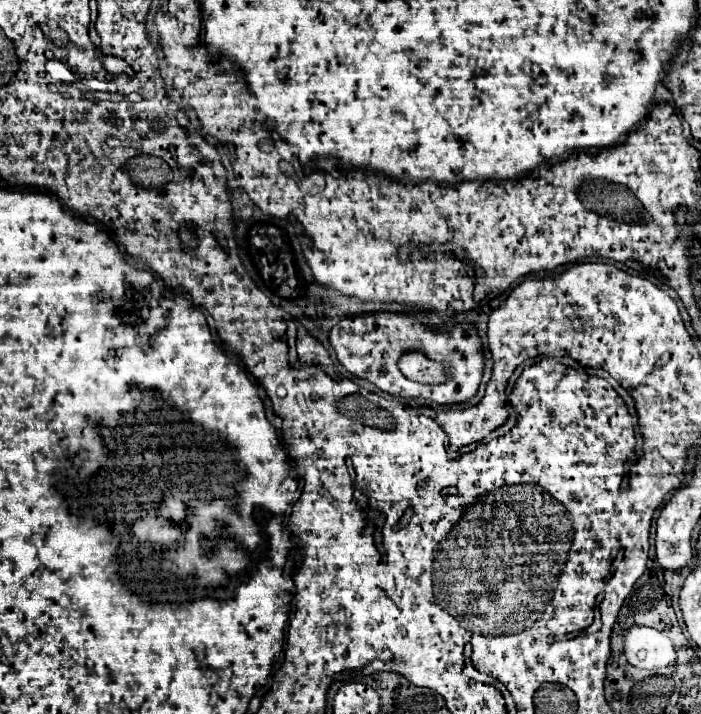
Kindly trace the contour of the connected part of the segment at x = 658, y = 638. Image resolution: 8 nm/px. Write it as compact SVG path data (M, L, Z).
M631 626L625 632L625 656L631 666L645 670L657 670L677 662L677 650L671 640L647 626Z

